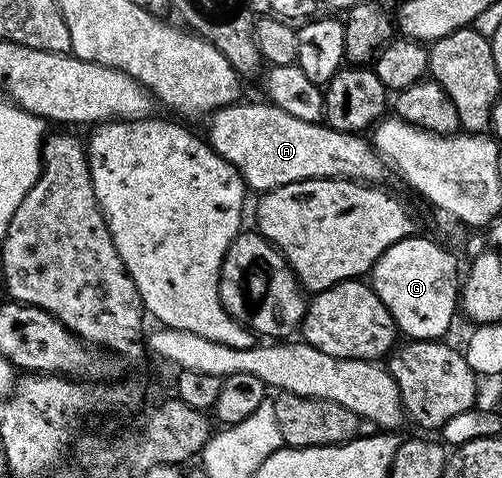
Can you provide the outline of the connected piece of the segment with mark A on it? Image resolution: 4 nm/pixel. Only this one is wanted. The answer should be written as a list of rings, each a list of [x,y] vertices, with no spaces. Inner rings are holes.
[[[238,100],[230,106],[220,106],[208,115],[209,134],[207,141],[223,160],[227,160],[241,173],[241,179],[250,191],[264,192],[274,190],[283,184],[295,184],[299,180],[312,178],[352,178],[355,182],[366,184],[384,183],[386,163],[373,148],[372,141],[361,134],[344,134],[332,130],[321,122],[308,122],[291,116],[291,112],[283,112],[283,108],[274,106],[268,100],[261,102],[245,102]]]

